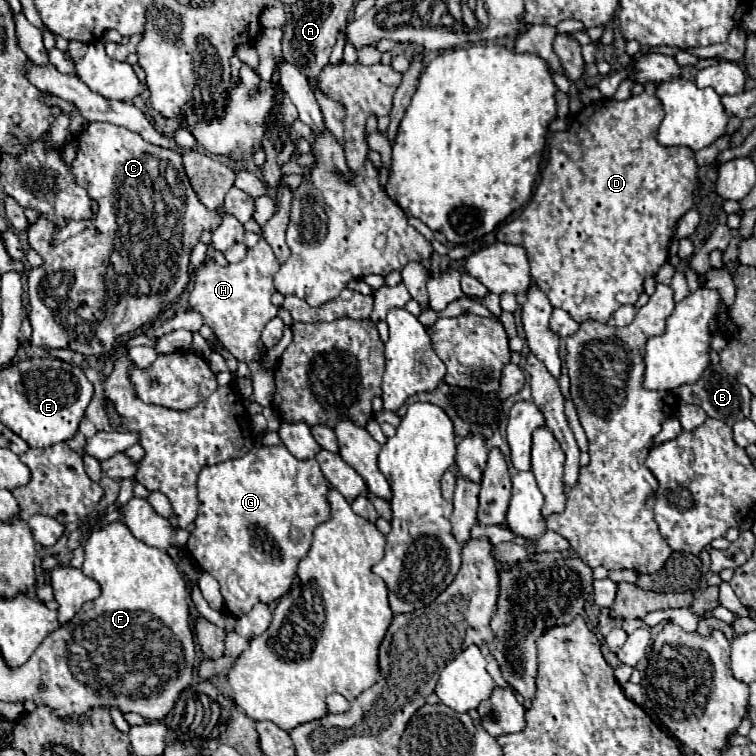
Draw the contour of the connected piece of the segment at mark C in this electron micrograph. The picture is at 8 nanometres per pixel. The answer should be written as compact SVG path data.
M89 122L75 140L77 156L71 164L71 172L75 182L87 190L91 200L97 202L97 218L93 226L57 244L53 244L57 226L47 216L39 214L37 222L29 226L29 246L45 260L43 266L27 272L31 306L29 320L33 326L33 346L69 348L89 358L107 356L123 336L133 334L145 324L153 324L179 302L191 282L191 250L205 228L217 228L221 222L221 210L209 212L203 208L189 184L181 152L177 150L149 144L137 132L105 122Z

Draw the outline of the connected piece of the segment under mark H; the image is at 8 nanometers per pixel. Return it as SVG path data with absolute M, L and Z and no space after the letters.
M263 238L255 248L247 250L247 256L237 264L219 266L209 258L195 270L189 308L203 316L203 324L209 326L219 342L241 362L259 358L259 336L265 324L277 316L277 306L271 302L271 296L275 294L273 276L277 270L279 262Z

